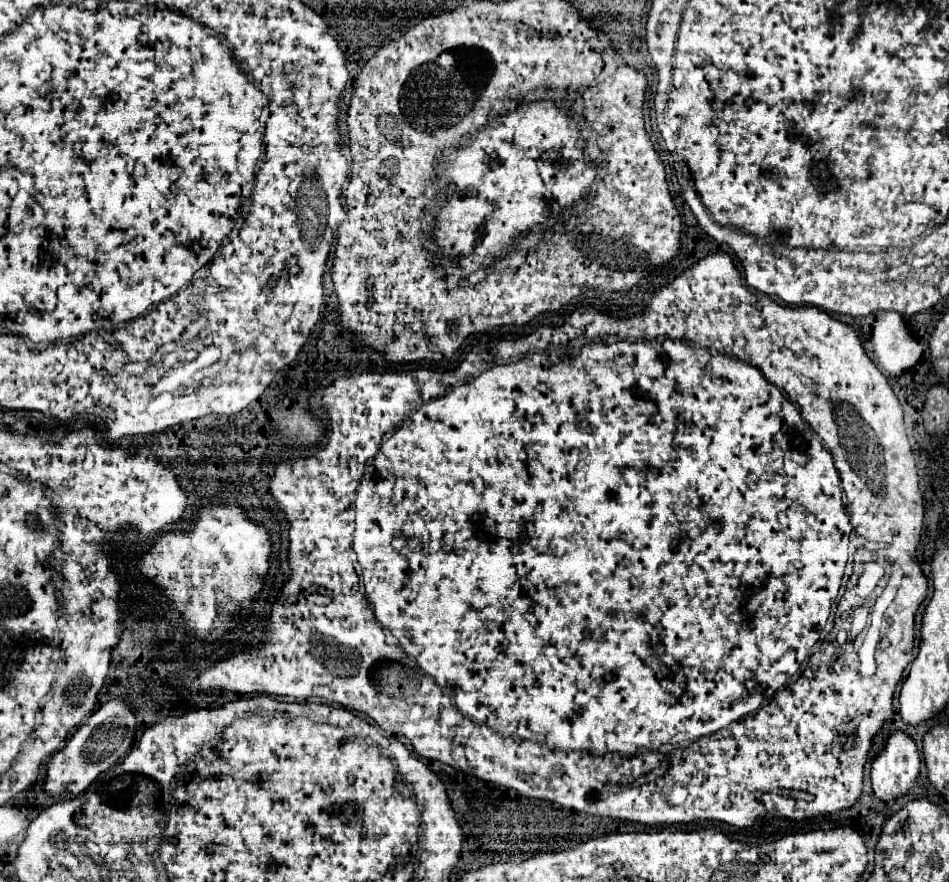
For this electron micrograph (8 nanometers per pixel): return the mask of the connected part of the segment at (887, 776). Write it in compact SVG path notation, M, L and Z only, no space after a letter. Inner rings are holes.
M904 732L892 734L872 762L872 788L876 798L890 802L906 796L916 784L918 774L920 756L914 740Z

